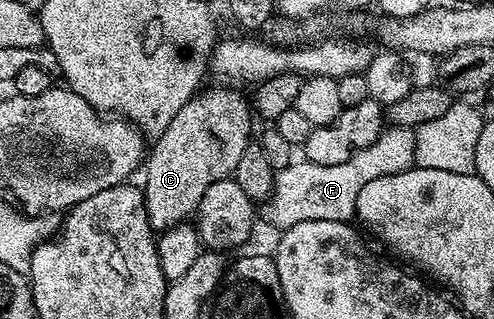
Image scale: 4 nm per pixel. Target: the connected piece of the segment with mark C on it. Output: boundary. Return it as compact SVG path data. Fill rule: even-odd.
M236 86L215 87L205 87L199 94L190 97L186 106L182 106L178 114L172 116L171 122L164 125L164 133L155 137L156 145L153 148L151 145L147 149L146 159L142 164L142 173L144 172L142 191L146 202L146 214L154 230L173 228L175 224L183 224L189 218L195 217L202 202L202 194L206 194L206 190L210 190L214 182L227 180L235 173L242 153L253 139L254 108L249 97L247 100L240 93L241 89Z

